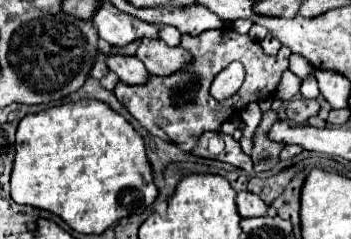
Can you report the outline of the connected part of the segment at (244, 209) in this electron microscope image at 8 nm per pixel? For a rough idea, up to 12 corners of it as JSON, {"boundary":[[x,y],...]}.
{"boundary":[[249,191],[237,193],[241,217],[261,217],[267,205]]}

